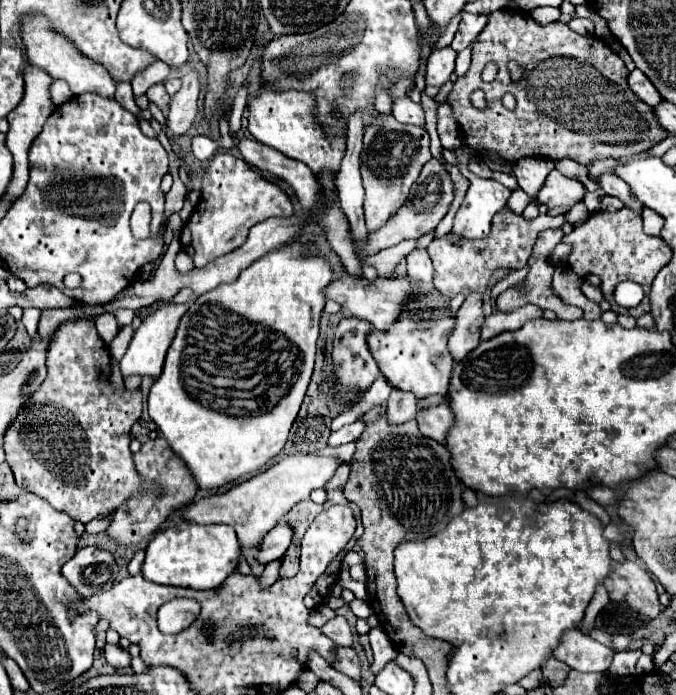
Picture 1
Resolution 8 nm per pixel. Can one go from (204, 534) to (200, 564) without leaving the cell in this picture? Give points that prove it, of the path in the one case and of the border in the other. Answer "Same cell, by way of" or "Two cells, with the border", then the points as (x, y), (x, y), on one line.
Same cell, by way of (201, 561)

